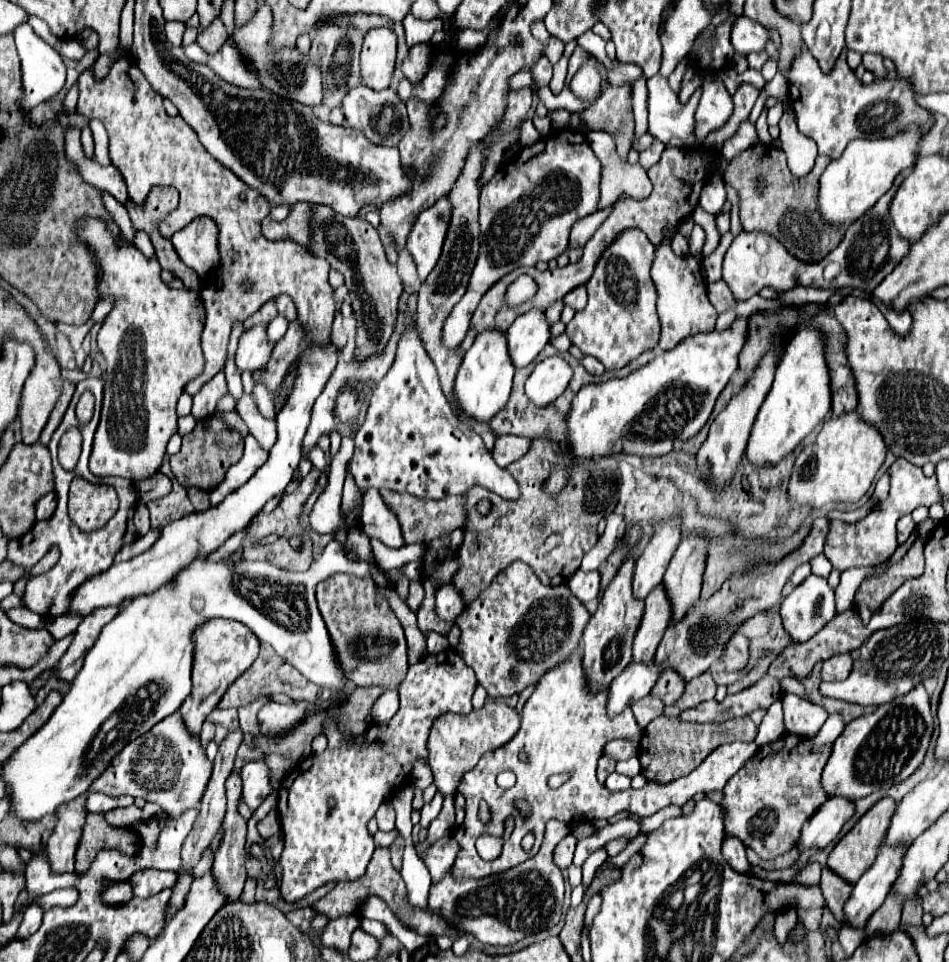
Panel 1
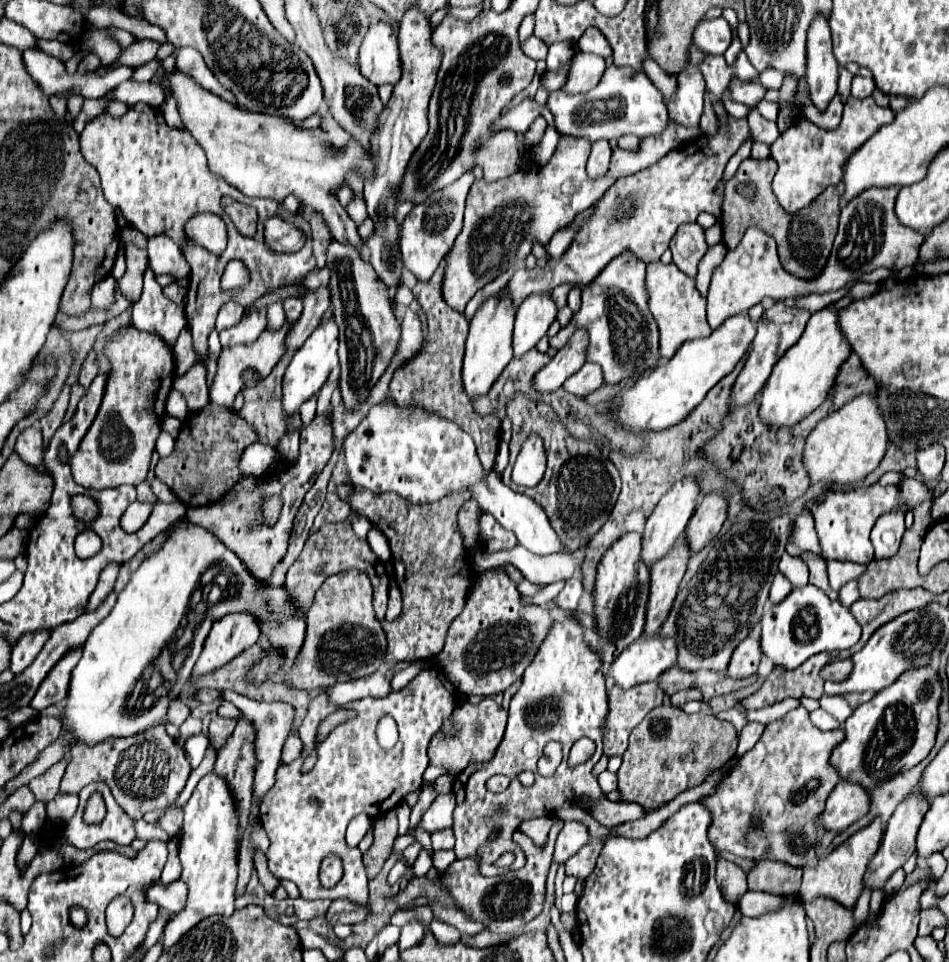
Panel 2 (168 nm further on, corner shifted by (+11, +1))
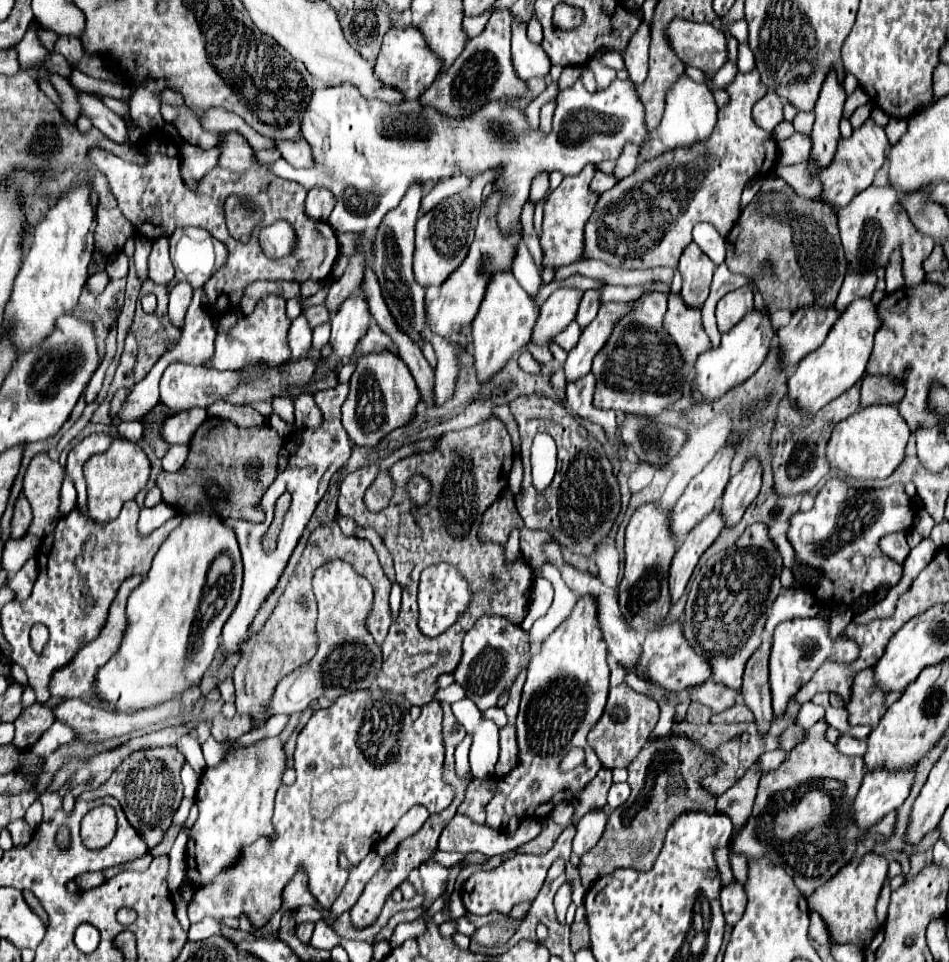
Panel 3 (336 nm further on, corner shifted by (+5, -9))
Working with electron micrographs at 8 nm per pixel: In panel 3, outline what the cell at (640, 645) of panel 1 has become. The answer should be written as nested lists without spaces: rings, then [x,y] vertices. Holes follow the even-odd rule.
[[[715,507],[681,541],[681,545],[679,545],[679,549],[673,557],[673,565],[671,565],[671,573],[669,573],[669,591],[671,591],[671,601],[673,603],[683,595],[683,591],[687,587],[687,581],[691,579],[691,573],[693,573],[699,557],[719,537],[719,533],[723,529],[725,529],[723,515],[721,515],[719,507]]]

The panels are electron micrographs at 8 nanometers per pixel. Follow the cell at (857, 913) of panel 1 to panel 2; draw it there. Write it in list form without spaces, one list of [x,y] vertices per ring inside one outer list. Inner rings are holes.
[[[913,791],[909,797],[905,797],[899,803],[899,807],[895,809],[895,813],[887,821],[887,827],[885,827],[885,833],[883,833],[883,839],[881,839],[881,845],[879,845],[877,853],[873,855],[873,859],[869,861],[869,867],[865,871],[865,877],[863,877],[863,887],[865,889],[871,889],[871,891],[883,889],[887,885],[887,879],[899,867],[903,867],[903,863],[915,853],[915,835],[917,835],[917,829],[919,829],[919,825],[923,821],[923,815],[927,813],[927,809],[929,809],[929,803],[925,803],[923,797],[917,791]]]

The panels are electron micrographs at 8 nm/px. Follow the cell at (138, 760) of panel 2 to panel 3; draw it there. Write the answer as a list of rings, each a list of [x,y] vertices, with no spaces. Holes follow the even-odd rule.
[[[155,747],[155,749],[141,749],[131,753],[109,777],[109,781],[93,791],[85,791],[79,799],[93,801],[99,797],[115,797],[131,827],[141,835],[141,839],[147,843],[149,851],[153,851],[165,837],[167,829],[171,827],[173,815],[183,799],[183,785],[181,785],[181,767],[185,763],[185,757],[177,751],[177,747]]]

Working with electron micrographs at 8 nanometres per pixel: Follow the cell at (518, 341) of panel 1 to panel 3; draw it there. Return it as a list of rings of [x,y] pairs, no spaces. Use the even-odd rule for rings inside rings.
[[[559,287],[541,305],[539,317],[533,329],[533,343],[547,345],[551,337],[561,333],[577,315],[583,291],[577,287]]]

